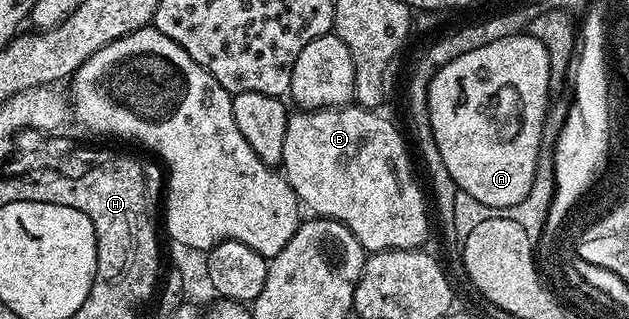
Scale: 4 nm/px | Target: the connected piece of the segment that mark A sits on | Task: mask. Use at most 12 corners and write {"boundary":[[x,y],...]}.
{"boundary":[[547,48],[456,56],[427,92],[460,193],[519,204],[543,158]]}

